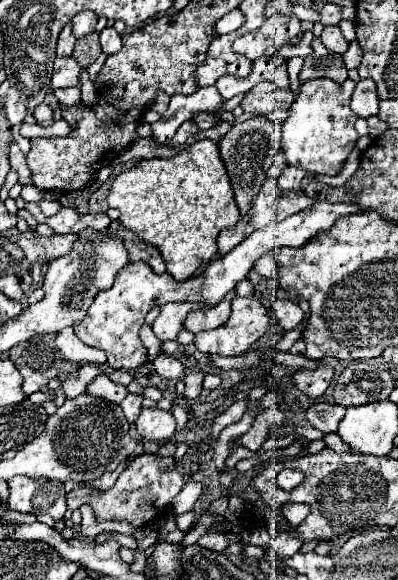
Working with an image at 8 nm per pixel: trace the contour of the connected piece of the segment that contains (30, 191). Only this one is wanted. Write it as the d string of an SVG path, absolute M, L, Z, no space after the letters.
M25 185L20 196L26 202L39 202L44 198L44 191L39 190L35 185Z

